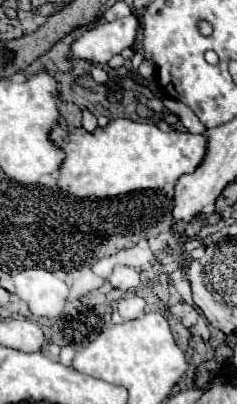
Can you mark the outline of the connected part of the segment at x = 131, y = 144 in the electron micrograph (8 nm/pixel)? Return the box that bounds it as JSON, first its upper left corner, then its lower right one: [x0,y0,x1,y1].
[51,118,207,198]

